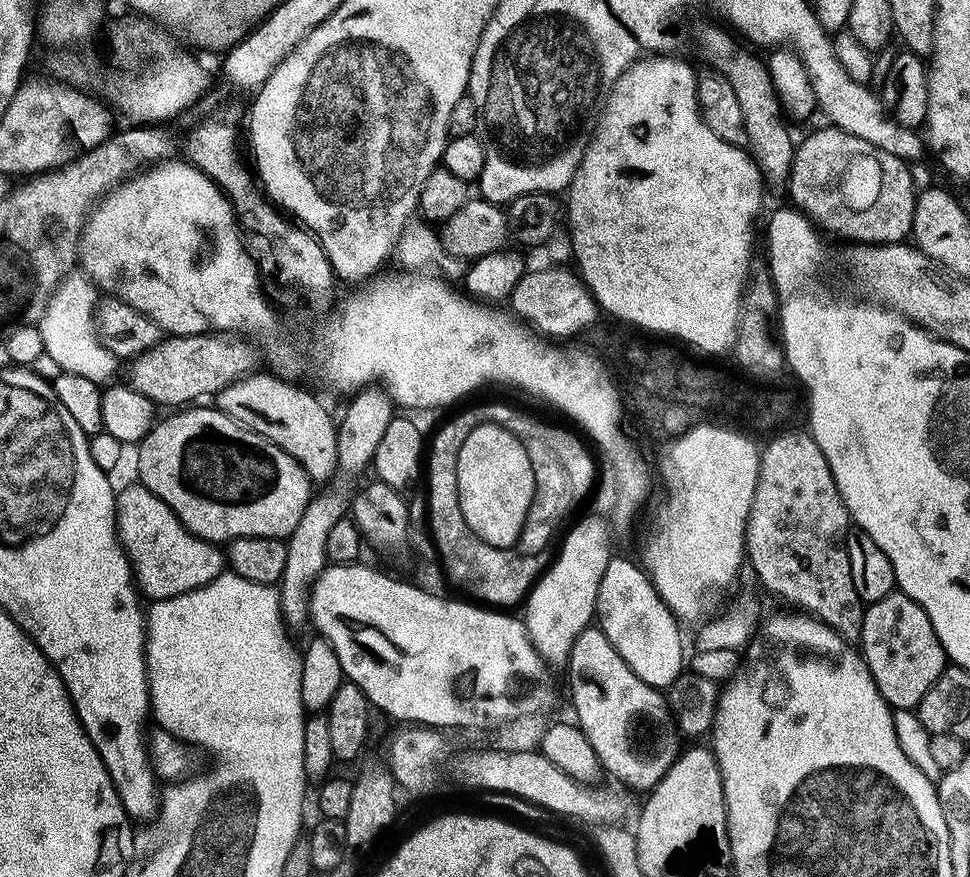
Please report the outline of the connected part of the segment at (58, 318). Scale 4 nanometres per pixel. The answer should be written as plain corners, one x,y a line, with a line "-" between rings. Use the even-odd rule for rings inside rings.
76,271
65,275
60,281
52,293
52,301
48,303
44,319
38,325
44,350
47,359
50,358
57,364
57,369
82,374
82,378
97,382
108,382
104,380
115,374
118,359
102,344
94,327
98,289
83,271

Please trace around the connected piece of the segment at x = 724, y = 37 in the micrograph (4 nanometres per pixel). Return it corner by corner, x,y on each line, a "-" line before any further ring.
712,24
704,27
698,34
698,46
700,52
705,62
711,65
709,67
714,69
717,73
725,76
730,82
732,88
734,88
734,94
736,94
736,99
738,99
742,111
742,117
744,117
745,120
748,140
747,149
749,155
753,157
753,160
762,166
774,163
778,156
780,159
784,160
784,162
789,161
794,146
792,141
790,142
790,134
779,115
779,112
782,112
782,106
773,86
772,76
768,72
768,67
762,60
759,61
754,55
746,52
732,38
733,33
731,31
728,32

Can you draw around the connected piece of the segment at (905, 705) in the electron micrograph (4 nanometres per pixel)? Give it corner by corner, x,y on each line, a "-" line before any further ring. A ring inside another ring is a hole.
894,590
886,598
865,607
864,624
860,627
858,643
864,647
862,649
864,663
868,665
868,673
876,683
877,690
886,703
896,710
915,709
946,667
944,648
940,645
940,639
926,610
899,590

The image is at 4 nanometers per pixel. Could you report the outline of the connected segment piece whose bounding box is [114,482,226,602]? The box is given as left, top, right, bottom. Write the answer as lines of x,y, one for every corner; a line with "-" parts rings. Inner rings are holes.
133,482
124,493
117,495
114,527
120,537
120,545
134,573
139,591
149,596
149,601
168,600
183,592
193,592
221,575
226,556
215,543
195,536
183,522
153,492

